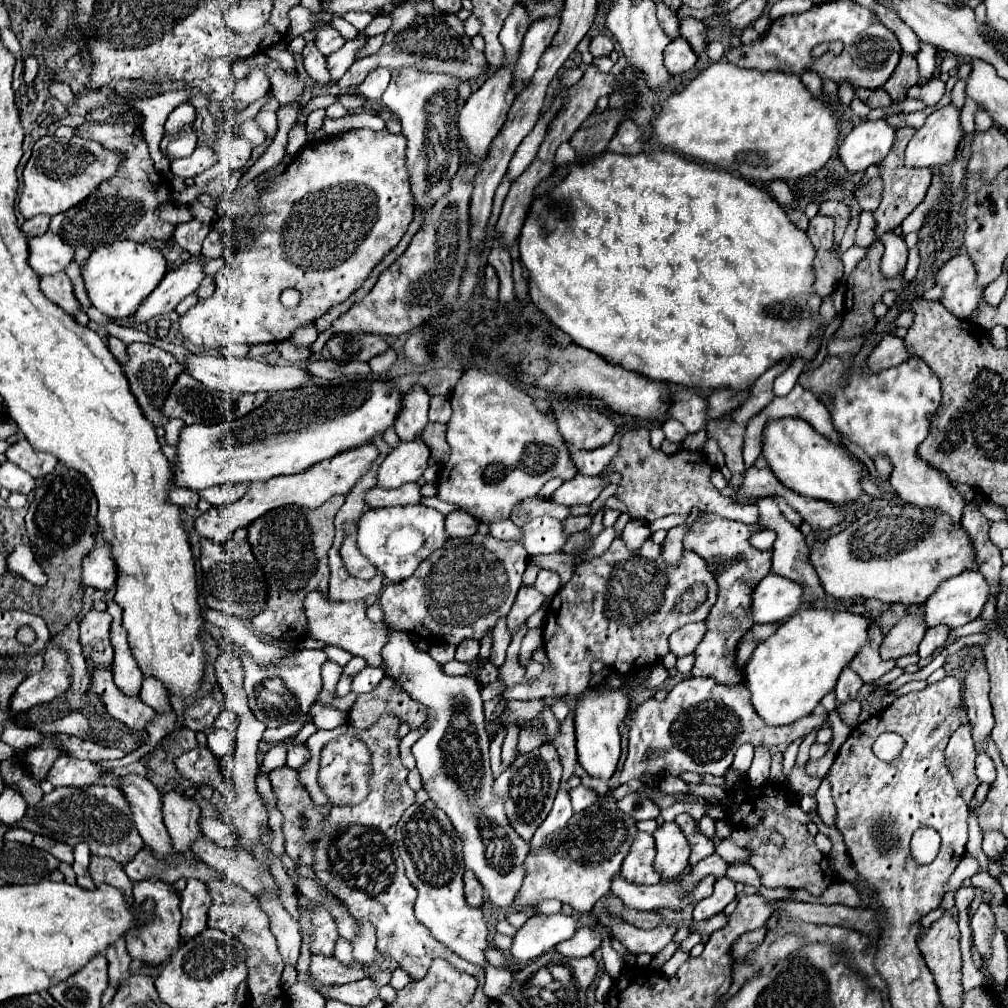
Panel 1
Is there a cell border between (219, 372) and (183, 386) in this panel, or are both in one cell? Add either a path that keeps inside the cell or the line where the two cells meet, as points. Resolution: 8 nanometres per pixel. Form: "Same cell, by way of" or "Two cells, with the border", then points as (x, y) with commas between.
Two cells, with the border (185, 370), (190, 375), (193, 375), (194, 379), (203, 383), (205, 388), (209, 388), (209, 390), (221, 393), (226, 392), (227, 394), (269, 393)

